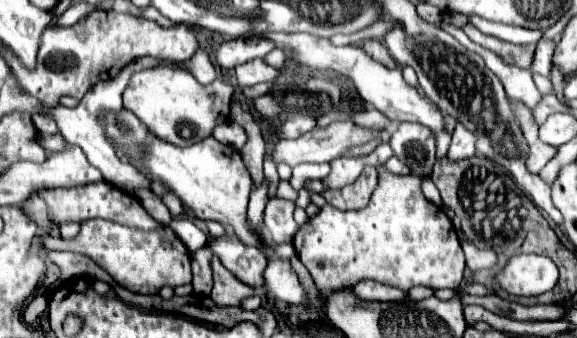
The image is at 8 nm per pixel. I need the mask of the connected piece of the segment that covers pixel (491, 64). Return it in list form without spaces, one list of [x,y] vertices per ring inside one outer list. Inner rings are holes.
[[[457,34],[457,40],[467,48],[467,50],[473,50],[477,52],[487,68],[501,80],[501,84],[505,86],[505,92],[509,98],[515,98],[515,100],[523,100],[529,108],[535,108],[539,102],[541,102],[541,92],[537,90],[537,86],[533,84],[533,78],[531,78],[531,72],[529,70],[521,70],[513,64],[507,64],[501,60],[501,56],[493,54],[491,50],[471,42],[465,34]]]

